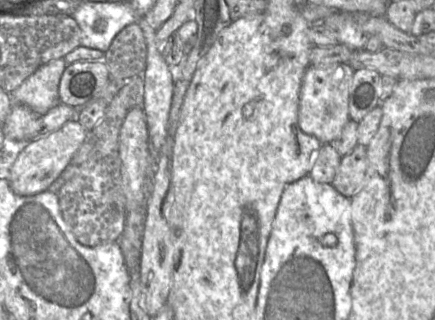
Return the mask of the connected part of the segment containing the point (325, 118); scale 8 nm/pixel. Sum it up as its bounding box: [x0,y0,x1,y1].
[298,63,355,144]

